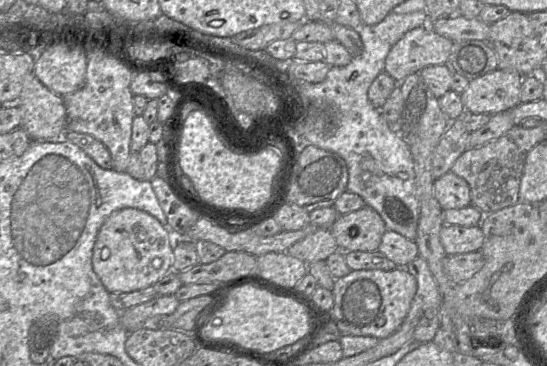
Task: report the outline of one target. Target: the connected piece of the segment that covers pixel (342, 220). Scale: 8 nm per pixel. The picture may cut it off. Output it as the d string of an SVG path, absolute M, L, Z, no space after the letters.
M367 205L357 211L338 215L330 227L342 252L377 251L386 230L381 216Z

